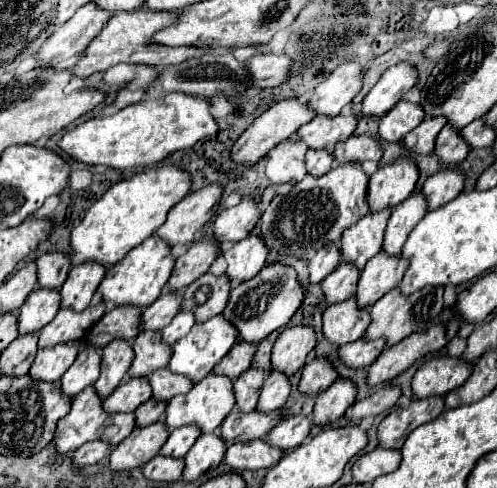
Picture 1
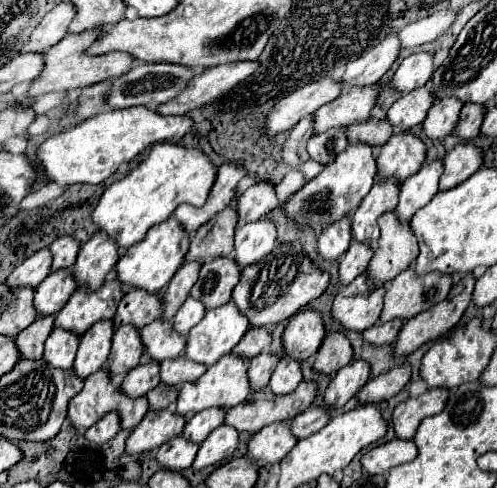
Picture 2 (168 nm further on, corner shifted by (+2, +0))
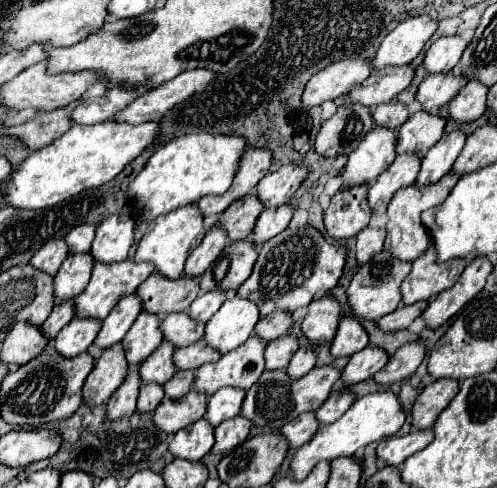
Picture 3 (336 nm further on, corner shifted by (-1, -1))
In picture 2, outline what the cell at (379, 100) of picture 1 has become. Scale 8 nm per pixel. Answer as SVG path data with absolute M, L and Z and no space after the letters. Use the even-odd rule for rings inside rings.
M413 53L401 61L387 89L397 93L409 93L417 87L423 87L433 75L433 55L431 53Z

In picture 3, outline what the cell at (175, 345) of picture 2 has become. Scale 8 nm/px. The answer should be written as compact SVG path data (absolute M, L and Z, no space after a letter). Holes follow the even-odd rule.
M176 312L176 314L168 314L162 320L160 328L168 342L172 342L176 348L182 348L198 342L204 336L204 326L206 326L204 322L200 326L200 322L192 320L186 312Z

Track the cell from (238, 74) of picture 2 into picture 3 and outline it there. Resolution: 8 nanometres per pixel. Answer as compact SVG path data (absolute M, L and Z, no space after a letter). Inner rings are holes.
M204 68L182 72L174 80L164 82L160 88L144 92L142 96L132 100L112 120L128 122L128 124L142 124L150 120L158 122L172 106L180 104L194 92L202 92L212 78L214 78L214 72L208 72Z

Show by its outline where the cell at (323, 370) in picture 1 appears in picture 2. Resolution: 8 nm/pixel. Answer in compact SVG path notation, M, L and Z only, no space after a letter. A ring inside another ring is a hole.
M331 333L325 337L319 351L313 355L313 369L317 373L335 375L341 367L349 365L353 357L353 349L343 333Z

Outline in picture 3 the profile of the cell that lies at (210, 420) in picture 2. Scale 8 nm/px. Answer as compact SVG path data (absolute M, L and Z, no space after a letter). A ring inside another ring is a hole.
M220 388L220 392L214 392L208 398L208 410L206 410L206 420L212 426L218 426L220 422L234 418L240 414L242 400L244 400L244 390L240 388Z

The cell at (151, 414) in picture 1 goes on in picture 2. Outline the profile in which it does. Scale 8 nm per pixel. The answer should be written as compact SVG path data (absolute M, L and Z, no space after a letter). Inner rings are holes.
M157 385L153 391L149 391L147 401L149 401L149 409L151 411L161 411L167 409L169 405L173 405L177 399L177 389L175 387L167 387L167 385Z

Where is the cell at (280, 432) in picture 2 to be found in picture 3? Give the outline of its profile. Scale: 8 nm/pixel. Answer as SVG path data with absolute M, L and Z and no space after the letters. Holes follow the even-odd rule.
M304 412L300 414L296 420L288 422L284 428L282 428L282 434L288 438L290 442L290 448L296 450L300 448L302 444L306 444L318 430L318 420L316 420L316 414L314 412Z

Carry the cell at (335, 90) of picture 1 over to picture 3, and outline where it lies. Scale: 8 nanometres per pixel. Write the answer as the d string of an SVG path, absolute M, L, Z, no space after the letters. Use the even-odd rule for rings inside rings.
M430 16L408 18L384 38L376 58L372 60L372 68L380 70L384 66L410 64L422 52L422 48L434 36L436 30L438 22L432 20Z

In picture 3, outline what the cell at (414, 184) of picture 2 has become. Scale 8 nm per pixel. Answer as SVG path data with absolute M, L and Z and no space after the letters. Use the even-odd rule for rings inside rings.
M456 128L450 134L444 134L442 140L438 144L434 144L428 154L422 160L422 168L418 174L416 184L418 186L426 186L426 184L434 184L438 182L446 172L452 170L452 164L456 162L458 154L462 152L462 146L466 142L466 134Z

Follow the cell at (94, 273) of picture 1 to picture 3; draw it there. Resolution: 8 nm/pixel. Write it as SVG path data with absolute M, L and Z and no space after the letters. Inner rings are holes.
M130 210L116 212L108 216L96 230L96 238L92 244L92 254L96 262L118 262L126 260L130 246L134 244L134 216Z

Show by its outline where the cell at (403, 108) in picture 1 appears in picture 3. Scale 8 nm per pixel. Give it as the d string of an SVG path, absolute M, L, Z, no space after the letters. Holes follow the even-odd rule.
M452 72L430 74L420 84L416 98L418 98L422 110L436 114L440 110L440 106L448 104L448 100L452 100L452 96L456 96L456 92L460 92L460 88L464 88L464 84L468 84L468 80L460 80L460 76L452 76Z

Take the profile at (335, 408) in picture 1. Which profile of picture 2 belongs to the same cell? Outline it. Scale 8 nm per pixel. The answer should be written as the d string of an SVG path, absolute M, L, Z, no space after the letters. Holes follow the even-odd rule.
M353 361L351 365L337 371L331 379L323 401L327 407L343 407L355 393L369 381L369 363Z

